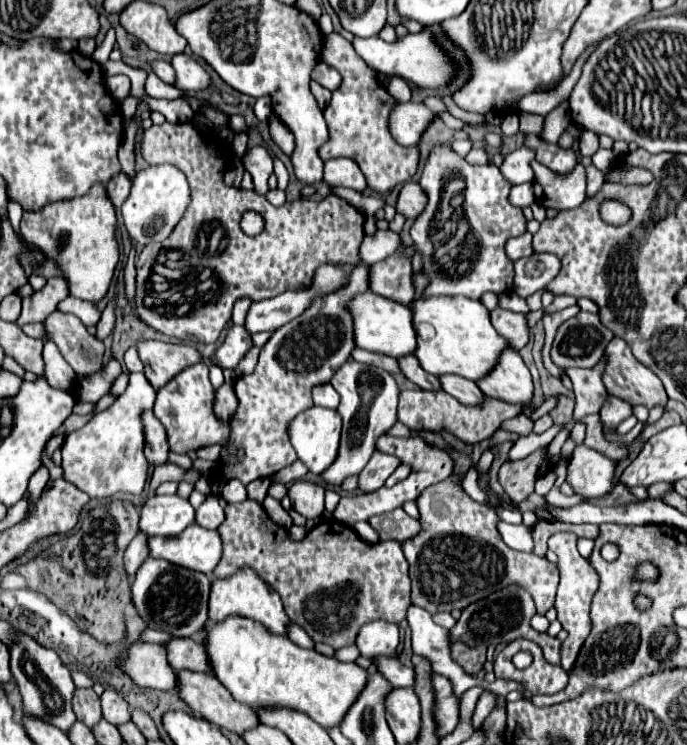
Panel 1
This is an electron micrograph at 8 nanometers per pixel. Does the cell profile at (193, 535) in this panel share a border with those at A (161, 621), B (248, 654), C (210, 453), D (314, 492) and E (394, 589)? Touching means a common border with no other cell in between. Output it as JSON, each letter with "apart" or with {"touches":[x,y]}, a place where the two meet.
{"A":{"touches":[180,565]},"B":"apart","C":"apart","D":"apart","E":{"touches":[221,553]}}

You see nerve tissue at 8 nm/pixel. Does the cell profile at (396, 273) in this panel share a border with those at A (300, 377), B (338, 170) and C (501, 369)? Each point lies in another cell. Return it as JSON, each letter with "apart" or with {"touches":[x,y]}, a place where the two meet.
{"A":{"touches":[369,277]},"B":"apart","C":"apart"}

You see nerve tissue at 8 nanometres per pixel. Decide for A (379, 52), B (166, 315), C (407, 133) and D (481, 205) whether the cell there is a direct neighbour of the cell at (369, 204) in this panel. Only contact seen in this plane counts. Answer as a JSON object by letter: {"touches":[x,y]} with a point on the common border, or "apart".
{"A":"apart","B":{"touches":[349,203]},"C":"apart","D":"apart"}

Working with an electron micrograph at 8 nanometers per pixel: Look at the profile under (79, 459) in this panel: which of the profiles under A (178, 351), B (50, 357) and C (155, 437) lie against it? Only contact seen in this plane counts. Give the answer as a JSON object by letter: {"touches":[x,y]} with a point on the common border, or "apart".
{"A":{"touches":[148,381]},"B":"apart","C":{"touches":[144,436]}}

